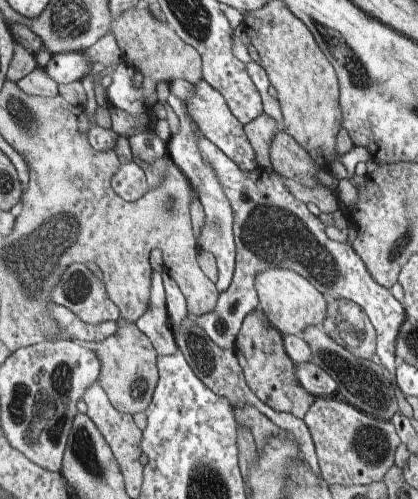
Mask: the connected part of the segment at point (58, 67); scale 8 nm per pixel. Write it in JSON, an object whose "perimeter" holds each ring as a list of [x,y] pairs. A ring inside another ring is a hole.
{"perimeter":[[[77,51],[52,55],[46,64],[45,72],[58,86],[80,81],[90,73],[91,68],[90,60],[82,54],[82,51]]]}

